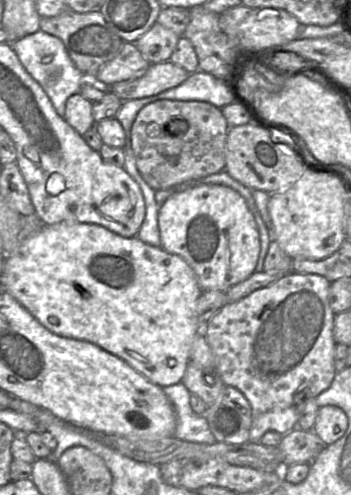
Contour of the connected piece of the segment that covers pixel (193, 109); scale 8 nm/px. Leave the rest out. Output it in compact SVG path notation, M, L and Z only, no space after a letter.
M157 100L143 106L131 126L136 167L154 191L225 170L229 125L220 108L208 102Z

